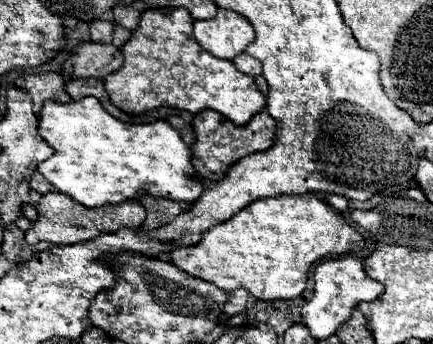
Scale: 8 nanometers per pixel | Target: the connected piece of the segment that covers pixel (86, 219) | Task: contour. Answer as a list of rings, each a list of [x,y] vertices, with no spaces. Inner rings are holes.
[[[56,190],[40,198],[36,212],[38,212],[38,218],[32,222],[30,230],[26,232],[28,244],[38,244],[42,240],[50,244],[60,244],[60,246],[78,244],[78,242],[86,242],[108,232],[116,232],[124,226],[138,228],[146,218],[146,210],[142,208],[138,200],[124,200],[124,204],[106,204],[102,208],[84,208],[82,204],[74,202],[68,194],[56,192]]]

